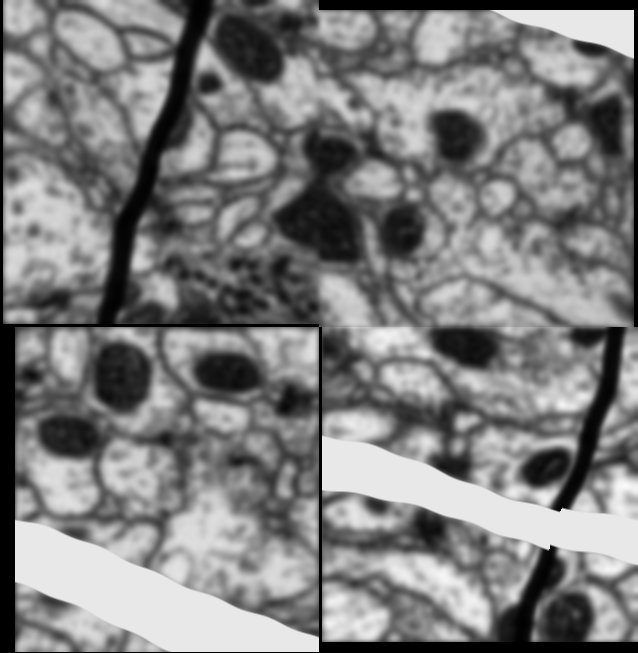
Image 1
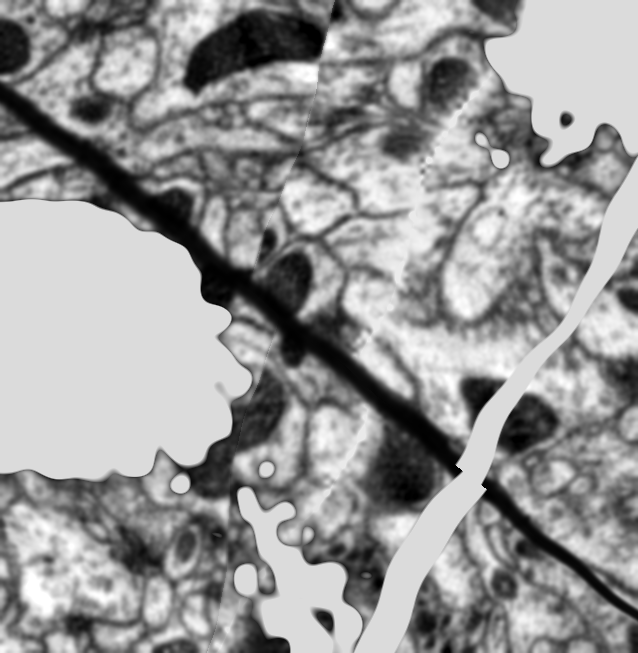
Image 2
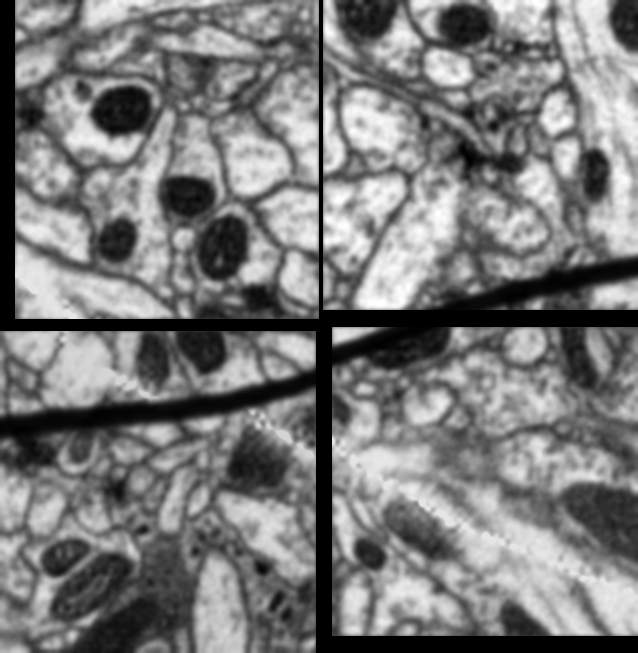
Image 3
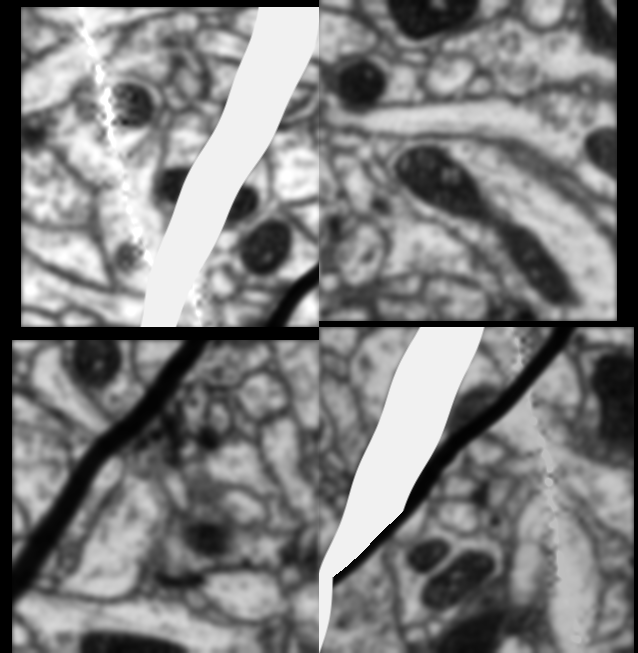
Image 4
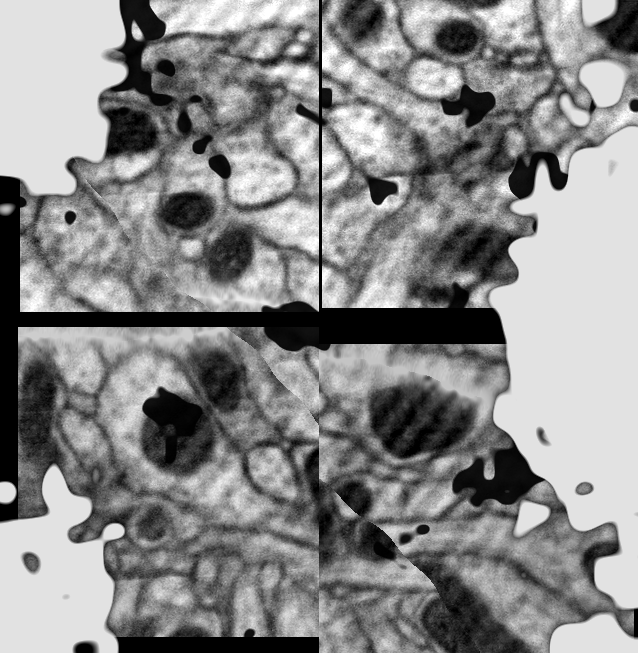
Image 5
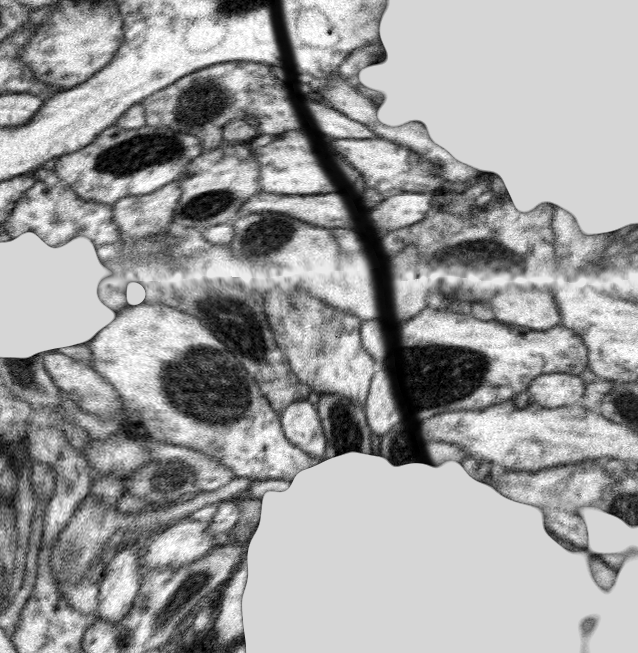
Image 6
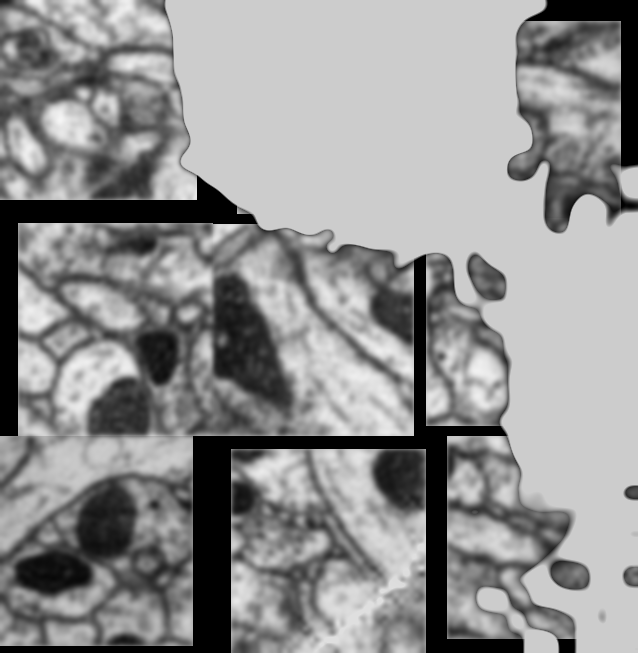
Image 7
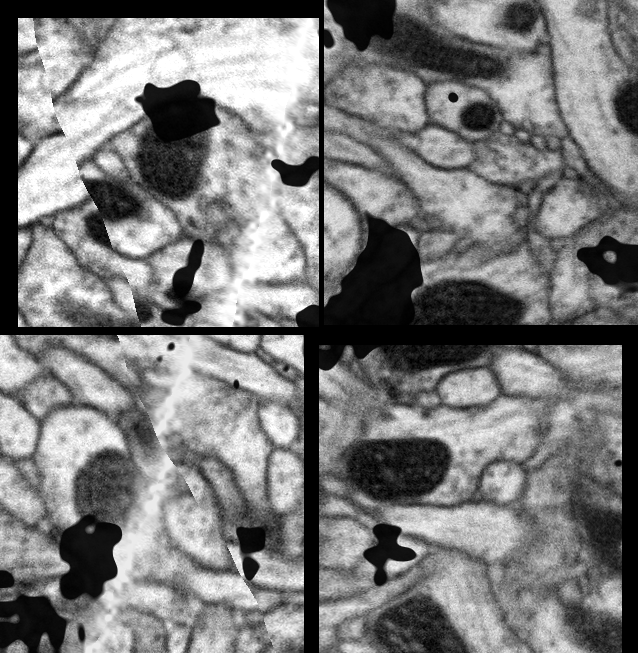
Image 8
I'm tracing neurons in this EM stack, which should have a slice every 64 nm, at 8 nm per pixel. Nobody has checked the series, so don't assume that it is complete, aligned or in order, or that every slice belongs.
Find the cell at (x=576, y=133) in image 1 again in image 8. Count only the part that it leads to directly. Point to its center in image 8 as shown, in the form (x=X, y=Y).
(x=502, y=483)

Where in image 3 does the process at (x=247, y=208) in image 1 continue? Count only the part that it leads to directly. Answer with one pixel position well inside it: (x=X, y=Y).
(x=171, y=516)

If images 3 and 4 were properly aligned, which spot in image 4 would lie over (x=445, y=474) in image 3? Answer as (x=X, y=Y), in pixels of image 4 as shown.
(x=475, y=132)

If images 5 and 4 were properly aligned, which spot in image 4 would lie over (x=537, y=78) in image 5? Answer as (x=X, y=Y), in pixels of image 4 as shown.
(x=249, y=357)

